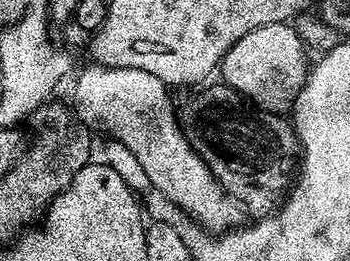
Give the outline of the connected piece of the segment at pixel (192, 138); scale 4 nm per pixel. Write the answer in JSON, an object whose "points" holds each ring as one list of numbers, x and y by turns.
{"points":[[224,84,208,86,206,85,206,90,198,96,197,103,183,114,183,126,187,131,189,147,205,161,217,183,230,198,240,202,248,213,250,210,257,214,253,216,268,216,278,209,279,203,288,195,295,181,295,159,298,157,299,147,292,125,286,119,284,122,282,115,272,110,254,108,249,104,229,106,232,102,242,101,240,92]]}

